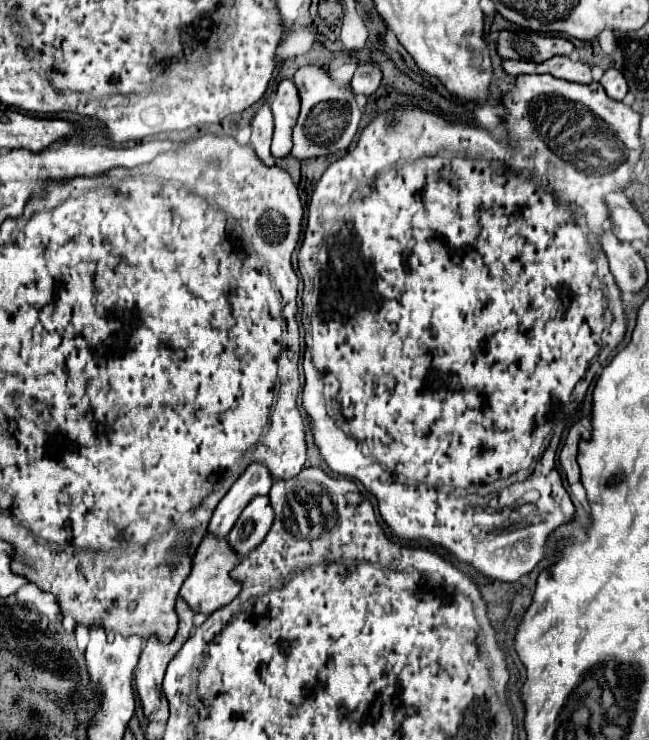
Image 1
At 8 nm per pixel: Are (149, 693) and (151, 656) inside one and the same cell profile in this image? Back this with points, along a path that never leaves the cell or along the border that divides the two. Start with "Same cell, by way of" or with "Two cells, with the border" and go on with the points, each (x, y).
Same cell, by way of (144, 691), (155, 668)

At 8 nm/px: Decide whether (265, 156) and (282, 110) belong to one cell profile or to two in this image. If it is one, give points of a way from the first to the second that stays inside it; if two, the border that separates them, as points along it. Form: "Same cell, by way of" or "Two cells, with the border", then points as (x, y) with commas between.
Two cells, with the border (271, 105), (274, 124), (273, 139), (271, 142), (271, 152), (276, 159)

